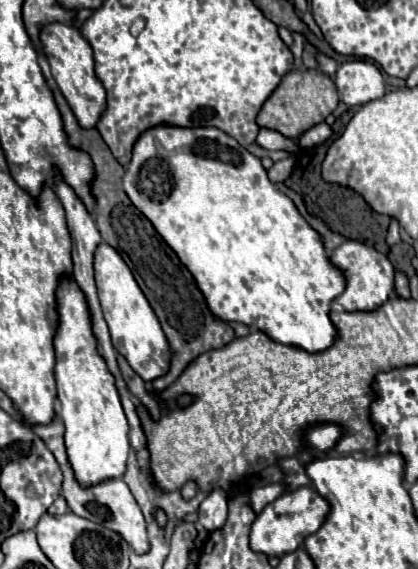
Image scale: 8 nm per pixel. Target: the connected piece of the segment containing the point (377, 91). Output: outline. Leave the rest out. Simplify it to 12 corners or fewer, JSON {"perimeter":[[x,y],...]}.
{"perimeter":[[351,60],[335,74],[339,98],[367,104],[385,94],[379,68]]}

